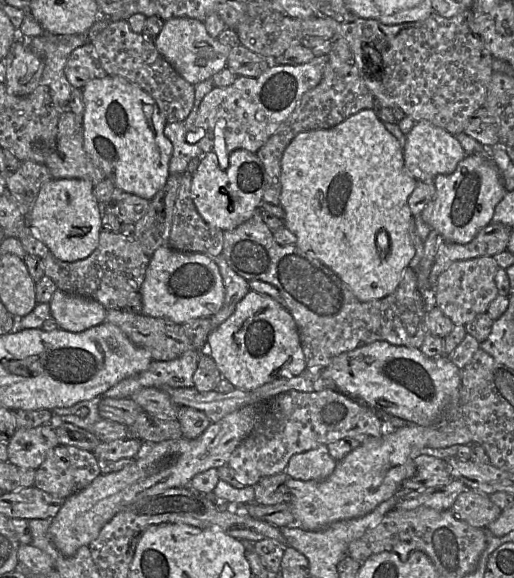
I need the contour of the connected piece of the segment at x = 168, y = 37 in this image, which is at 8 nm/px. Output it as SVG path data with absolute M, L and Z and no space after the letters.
M172 18L165 21L153 43L177 73L192 85L211 79L213 75L226 68L232 48L212 38L204 23L192 18Z

